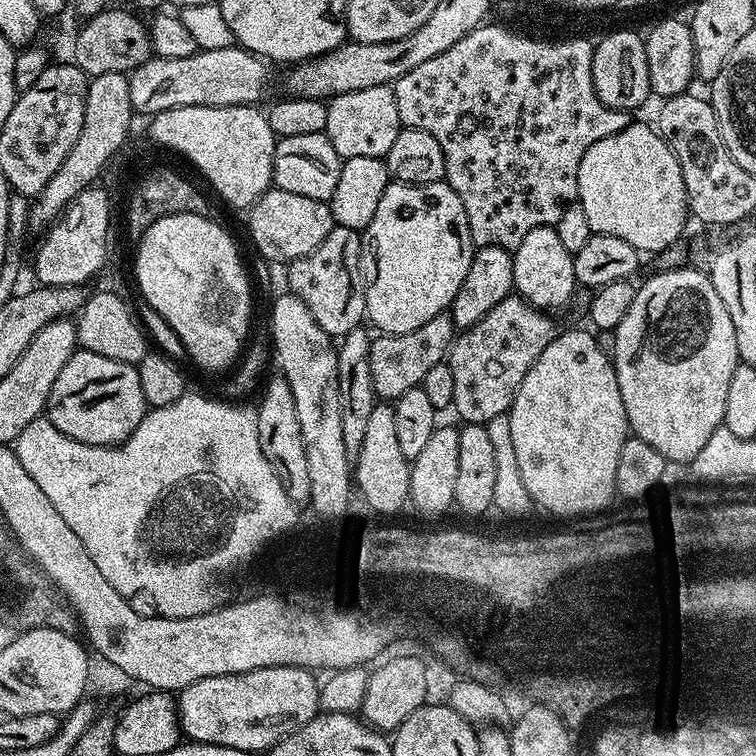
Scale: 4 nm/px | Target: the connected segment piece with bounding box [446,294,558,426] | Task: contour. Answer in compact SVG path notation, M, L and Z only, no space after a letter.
M513 294L502 298L502 302L494 306L494 310L490 310L474 326L463 329L453 339L446 363L450 366L450 375L454 377L452 408L461 416L461 421L487 426L490 421L505 415L512 407L514 398L518 394L518 386L522 386L522 378L526 378L538 354L542 354L542 350L546 350L548 343L558 334L558 327L556 328L555 322L548 316L551 315L547 311L534 308L523 296Z

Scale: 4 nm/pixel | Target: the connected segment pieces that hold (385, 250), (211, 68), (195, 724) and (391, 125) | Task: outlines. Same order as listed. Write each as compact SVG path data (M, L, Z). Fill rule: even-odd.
M389 182L386 186L386 194L378 201L378 210L374 218L370 218L368 225L362 230L360 238L360 280L364 283L364 310L366 320L377 333L385 336L397 336L398 334L410 334L410 330L418 330L418 326L426 326L430 318L438 314L448 312L452 307L458 290L462 287L462 281L466 278L466 270L470 270L474 245L470 238L470 226L466 218L466 210L462 206L462 198L454 194L454 190L446 182L438 184L401 184Z
M210 48L190 54L190 58L162 58L153 55L128 76L133 113L151 118L162 110L178 106L259 105L268 88L268 68L261 57L245 48Z
M283 664L233 676L202 678L179 693L181 733L198 744L230 746L245 754L267 753L321 711L321 685L312 676L315 675L309 669Z
M389 85L370 86L370 90L350 90L331 97L327 105L324 135L330 138L330 146L334 146L341 158L387 157L402 127L398 118L398 102L394 102Z

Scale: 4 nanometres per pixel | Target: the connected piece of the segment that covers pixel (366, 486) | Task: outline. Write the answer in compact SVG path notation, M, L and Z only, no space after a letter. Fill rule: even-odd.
M377 403L374 410L370 410L370 419L366 425L366 434L362 438L362 450L358 458L354 461L354 484L364 495L364 500L376 512L381 512L384 516L392 516L395 512L400 512L409 503L410 497L410 462L402 454L402 449L398 447L398 433L394 426L394 407L391 403Z

